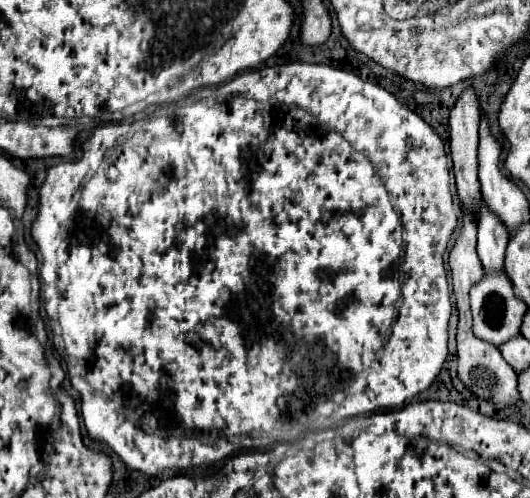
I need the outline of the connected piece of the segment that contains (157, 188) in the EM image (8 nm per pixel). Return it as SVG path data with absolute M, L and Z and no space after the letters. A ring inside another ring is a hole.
M231 37L219 41L219 47L209 57L209 65L205 65L209 73L203 73L203 79L193 85L197 91L178 102L154 105L131 118L99 125L86 141L78 145L80 157L51 167L39 191L39 215L31 231L41 255L49 257L49 251L55 253L59 305L44 305L44 308L54 346L60 355L64 355L70 382L81 395L81 415L87 433L93 439L107 443L129 469L147 475L157 475L163 469L187 471L193 467L207 467L247 447L293 441L307 431L334 428L338 422L372 413L375 409L399 409L407 399L425 391L433 383L447 359L451 297L443 255L449 237L457 227L457 215L449 193L447 155L439 135L389 91L329 65L299 61L239 71L232 81L217 89L210 88L208 85L213 85L211 73L215 73L213 57L219 49L229 47L229 39ZM375 169L385 177L385 187ZM241 231L249 233L249 243L245 247L241 245L243 241L239 241ZM400 261L405 273L403 289L397 275ZM401 291L403 303L395 305ZM85 379L95 385L95 389ZM175 429L179 429L179 433L191 433L193 437L175 437Z

